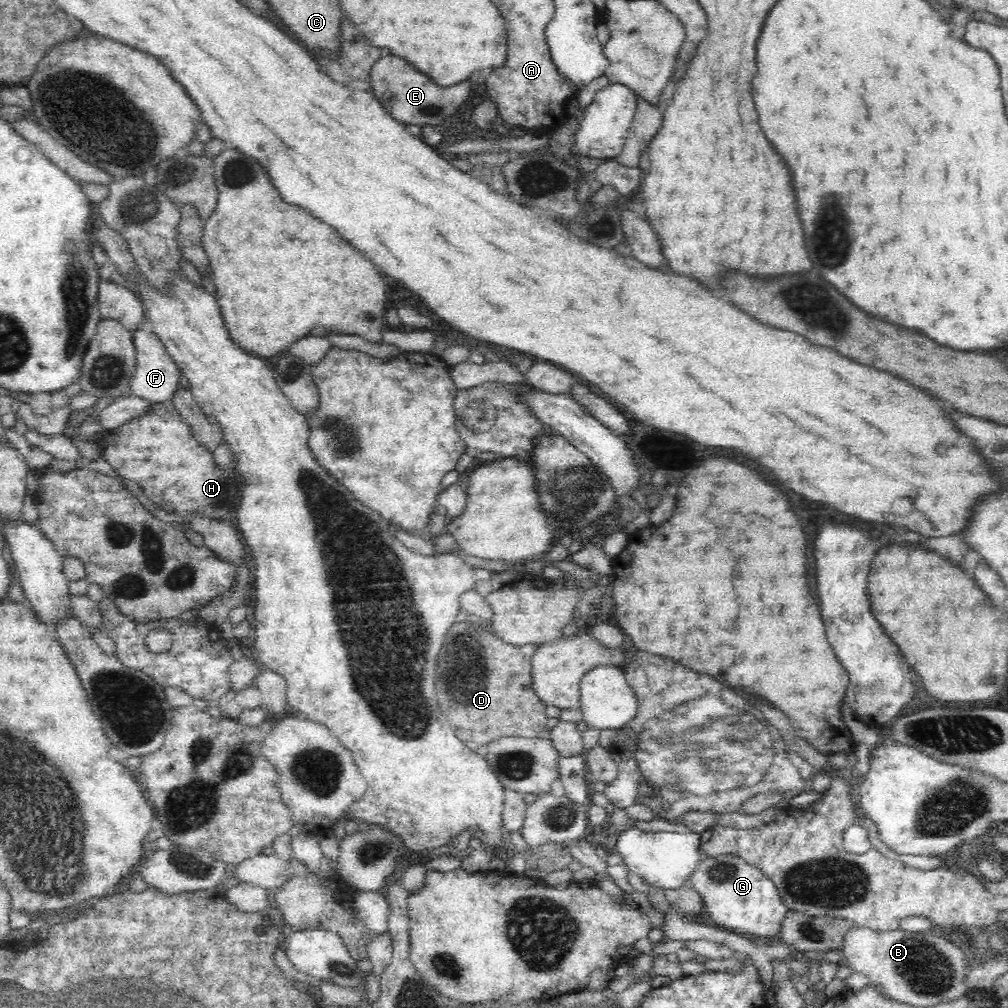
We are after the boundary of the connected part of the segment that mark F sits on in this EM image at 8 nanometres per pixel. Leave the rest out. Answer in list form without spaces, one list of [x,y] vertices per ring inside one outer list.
[[[138,327],[133,331],[136,349],[136,368],[130,379],[130,394],[146,399],[151,403],[161,403],[172,400],[175,390],[180,386],[181,371],[172,357],[166,352],[164,343],[154,332],[146,332]]]

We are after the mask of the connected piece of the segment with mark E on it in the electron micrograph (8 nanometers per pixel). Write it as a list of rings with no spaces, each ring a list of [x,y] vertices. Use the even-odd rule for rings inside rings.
[[[385,52],[371,68],[371,87],[376,99],[386,107],[386,111],[403,124],[432,125],[437,127],[468,100],[471,83],[464,80],[454,86],[440,86],[432,78],[417,70],[402,57]]]

